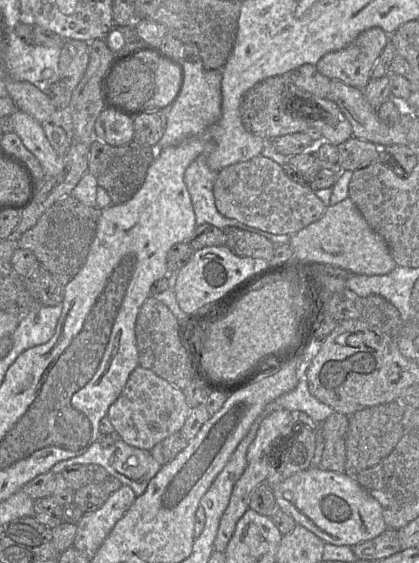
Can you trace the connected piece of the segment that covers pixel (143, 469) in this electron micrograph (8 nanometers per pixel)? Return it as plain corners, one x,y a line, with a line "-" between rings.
121,439
107,448
95,441
82,455
59,461
50,471
57,474
74,464
102,466
109,475
129,486
136,497
145,492
149,481
161,469
150,451
130,446

